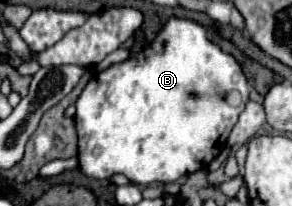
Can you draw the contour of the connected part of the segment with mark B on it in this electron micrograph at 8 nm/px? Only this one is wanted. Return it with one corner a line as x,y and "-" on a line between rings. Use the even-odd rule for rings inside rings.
173,17
173,19
169,19
169,23
163,27
163,31
159,33
159,37
151,45
147,45
133,59
127,59
123,63
115,63
109,69
101,71
101,73
95,73
93,79
83,89
83,93
79,95
79,99
75,103
75,107
77,107
75,125
77,125
77,135
79,135
79,155
77,155
79,167
81,167
81,171
87,177
95,177
95,179
109,179
109,177
121,173
131,183
141,185
141,187
147,187
147,185
153,185
153,183
173,183
173,181
181,179
183,175
191,175
197,169
207,167
211,163
211,159
213,159
213,151
215,151
215,155
219,155
219,151
223,149
223,145
225,145
225,141
229,137
227,131
231,131
235,127
241,111
245,109
247,99
249,99
249,85
247,85
247,79
245,79
239,63
231,55
223,53
215,43
211,43
207,39
205,27
201,27
199,23
189,21
189,19
177,19
177,17
-
231,93
237,93
237,97
235,97
237,101
235,103
233,101
229,103
229,99
227,99
227,95
231,95

